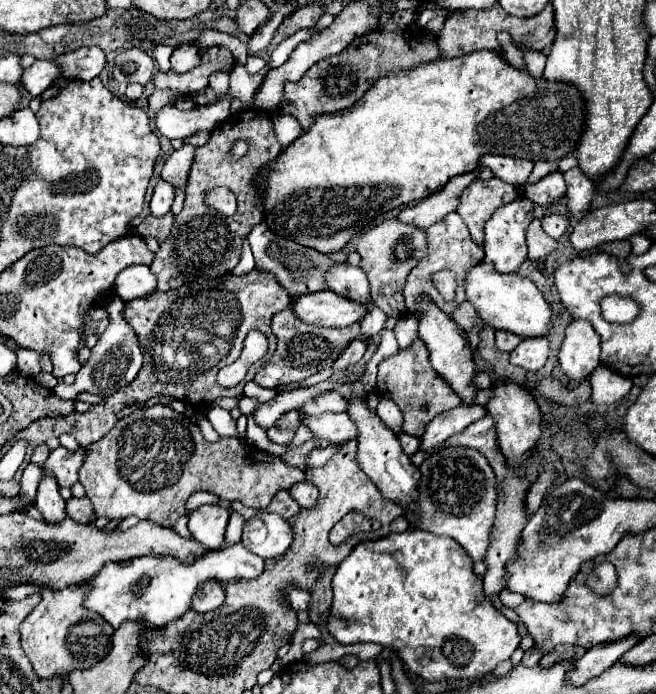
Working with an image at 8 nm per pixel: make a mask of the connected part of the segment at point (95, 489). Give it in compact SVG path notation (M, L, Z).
M154 404L116 420L114 428L104 438L90 444L86 452L88 456L78 470L78 476L96 516L108 516L110 520L124 516L154 516L152 520L166 528L172 528L174 522L186 514L186 498L192 492L206 490L216 494L220 500L238 500L248 508L264 510L280 488L290 488L306 478L300 468L286 464L278 456L272 458L270 452L260 450L242 438L220 438L218 442L206 442L196 422L164 404Z

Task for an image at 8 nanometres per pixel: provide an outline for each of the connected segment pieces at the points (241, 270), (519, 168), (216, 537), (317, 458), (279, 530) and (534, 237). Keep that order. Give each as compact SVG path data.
M244 238L244 240L242 240L242 253L240 262L232 270L232 274L236 274L237 276L247 274L251 272L254 269L254 267L255 267L255 260L250 248L250 244L248 244L248 240Z
M486 154L480 160L484 166L488 166L492 170L492 174L516 188L524 188L526 180L532 172L532 162L530 160L520 160L520 158L512 158L512 156L494 156L494 154Z
M216 504L198 506L188 518L188 530L192 538L202 542L210 550L218 550L224 544L226 524L228 524L228 510Z
M330 444L324 449L314 448L308 455L306 465L308 468L322 467L339 450L340 444Z
M258 512L244 522L242 544L262 558L282 556L292 544L292 526L282 516Z
M538 218L532 220L532 224L528 226L526 232L526 244L528 244L528 258L530 260L538 260L538 258L546 258L550 252L556 250L558 242L554 238L550 238L544 230Z

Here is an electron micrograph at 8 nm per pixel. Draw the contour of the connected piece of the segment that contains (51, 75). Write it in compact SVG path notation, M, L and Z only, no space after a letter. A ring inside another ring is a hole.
M36 60L30 68L22 72L20 86L26 88L30 96L40 96L46 88L50 88L60 78L60 70L50 60Z

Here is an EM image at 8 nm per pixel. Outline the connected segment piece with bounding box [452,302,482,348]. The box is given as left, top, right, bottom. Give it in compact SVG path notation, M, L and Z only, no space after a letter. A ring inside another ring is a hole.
M462 302L462 304L454 310L452 320L464 330L464 334L466 334L470 346L476 348L476 344L478 344L478 332L480 332L482 320L478 318L478 312L472 308L472 304Z

